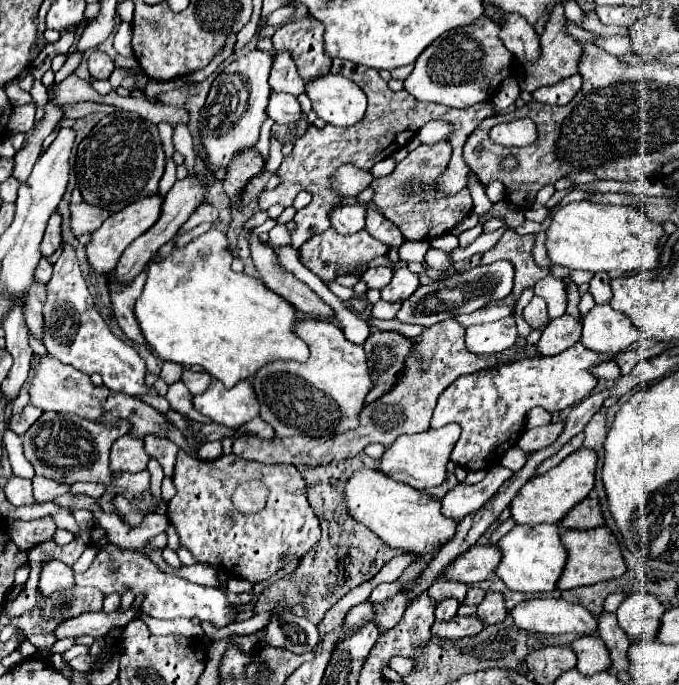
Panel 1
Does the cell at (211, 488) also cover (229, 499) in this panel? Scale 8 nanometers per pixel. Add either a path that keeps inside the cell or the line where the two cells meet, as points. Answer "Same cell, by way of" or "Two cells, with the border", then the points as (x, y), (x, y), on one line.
Same cell, by way of (222, 495)

